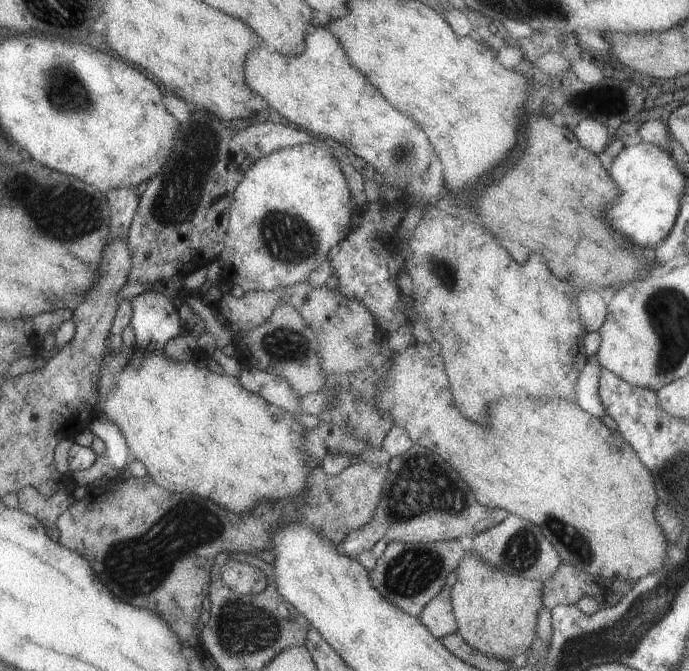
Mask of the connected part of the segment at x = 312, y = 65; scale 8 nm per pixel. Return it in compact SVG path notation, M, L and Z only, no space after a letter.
M311 28L304 35L304 50L296 56L284 56L264 46L259 42L249 56L245 56L244 82L249 91L261 98L276 114L284 120L304 128L313 133L314 137L327 137L343 145L355 156L363 158L367 164L381 168L387 180L391 178L395 184L391 188L405 188L411 180L419 180L427 170L429 162L429 142L421 128L411 122L407 116L393 110L377 90L355 70L347 64L343 50L339 48L337 40L331 36L329 30Z

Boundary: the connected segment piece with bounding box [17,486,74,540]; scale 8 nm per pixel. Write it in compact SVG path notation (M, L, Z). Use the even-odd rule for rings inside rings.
M27 486L17 496L17 509L37 518L51 540L59 539L60 532L57 532L56 528L57 518L74 502L73 498L67 496L62 487L52 496L43 497L34 487Z

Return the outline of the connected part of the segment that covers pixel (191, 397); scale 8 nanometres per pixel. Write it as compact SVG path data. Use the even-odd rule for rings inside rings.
M123 345L117 353L105 350L103 356L103 368L105 372L98 377L96 383L96 410L97 414L101 414L106 420L117 426L121 432L124 442L126 443L128 452L133 460L137 460L143 464L148 475L154 484L160 488L170 491L171 493L191 493L198 495L203 499L211 500L214 504L236 513L243 515L253 510L259 501L283 499L302 495L306 483L305 476L308 475L311 468L308 466L308 461L300 454L300 443L304 437L304 427L301 427L293 418L292 414L278 408L277 406L268 404L259 394L247 391L236 380L235 377L229 377L219 373L216 368L207 365L208 358L199 358L195 360L188 359L187 361L173 361L161 353L149 353L143 351L139 356L139 350L135 345Z

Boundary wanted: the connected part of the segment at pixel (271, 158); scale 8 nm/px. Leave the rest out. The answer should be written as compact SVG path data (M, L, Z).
M296 144L288 148L275 150L268 156L260 157L245 170L242 180L236 185L229 208L228 226L226 229L223 249L219 258L222 261L221 283L223 287L237 284L243 291L273 291L278 287L285 287L302 282L321 263L328 259L329 250L346 238L351 232L350 220L352 219L352 197L349 195L344 177L341 175L337 162L326 152L323 144Z

